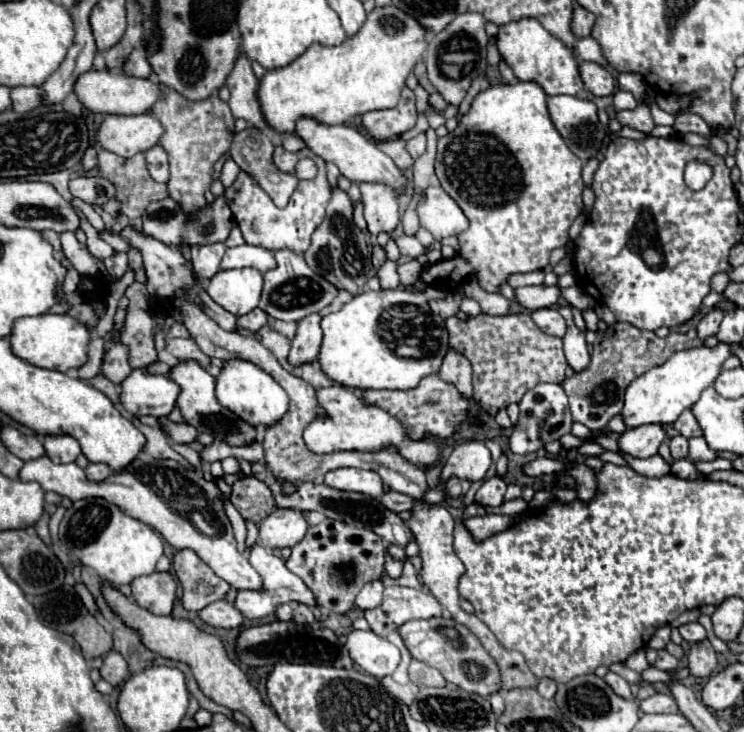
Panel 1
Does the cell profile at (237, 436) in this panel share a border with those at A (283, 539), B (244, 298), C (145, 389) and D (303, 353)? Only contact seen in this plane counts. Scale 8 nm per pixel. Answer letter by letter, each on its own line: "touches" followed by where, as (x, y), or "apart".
A: apart
B: apart
C: touches (179, 387)
D: apart

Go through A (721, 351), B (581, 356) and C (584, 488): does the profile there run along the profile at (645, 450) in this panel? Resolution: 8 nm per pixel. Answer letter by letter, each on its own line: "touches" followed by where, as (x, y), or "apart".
A: touches (644, 425)
B: apart
C: apart

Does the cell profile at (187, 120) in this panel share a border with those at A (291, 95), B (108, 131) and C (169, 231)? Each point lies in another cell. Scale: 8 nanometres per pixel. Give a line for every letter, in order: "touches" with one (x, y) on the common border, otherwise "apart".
A: apart
B: touches (161, 125)
C: touches (183, 210)

